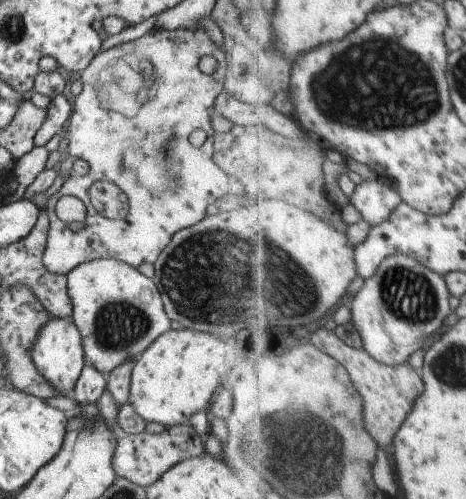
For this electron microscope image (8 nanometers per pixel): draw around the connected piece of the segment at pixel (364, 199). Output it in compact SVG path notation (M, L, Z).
M364 180L350 198L352 205L373 226L382 224L393 216L403 205L404 199L400 191L391 182L381 180Z

